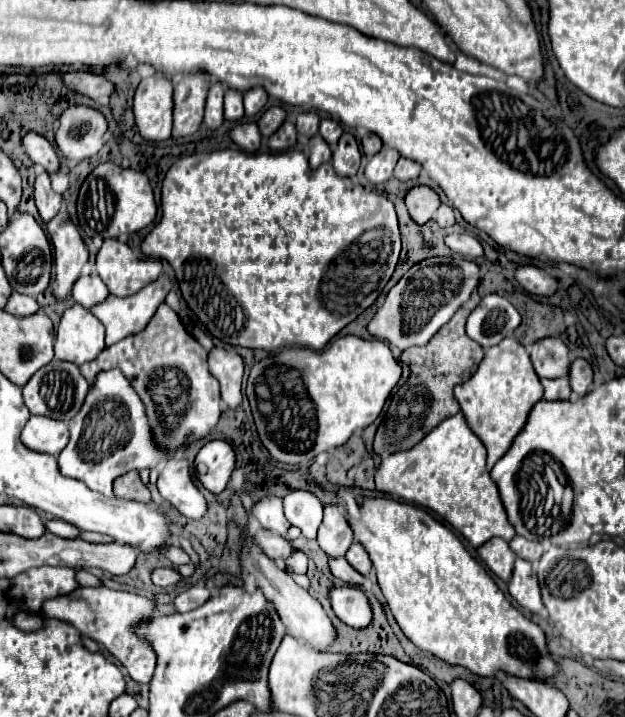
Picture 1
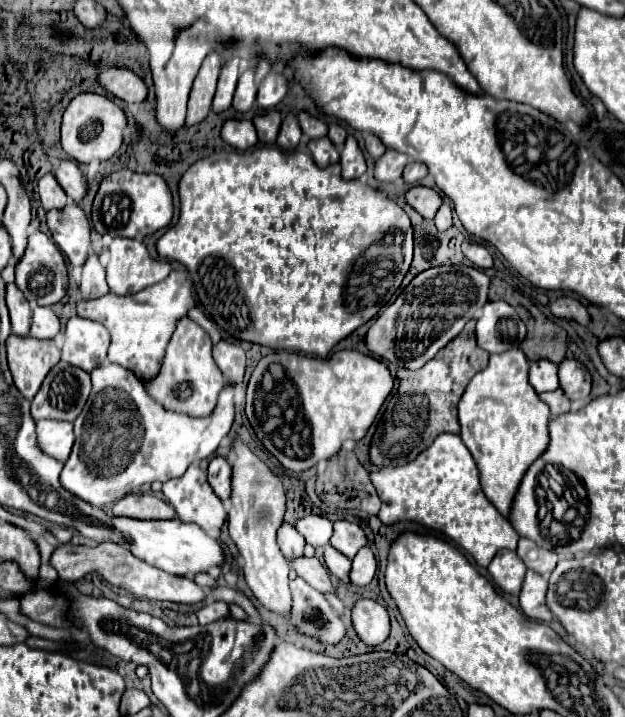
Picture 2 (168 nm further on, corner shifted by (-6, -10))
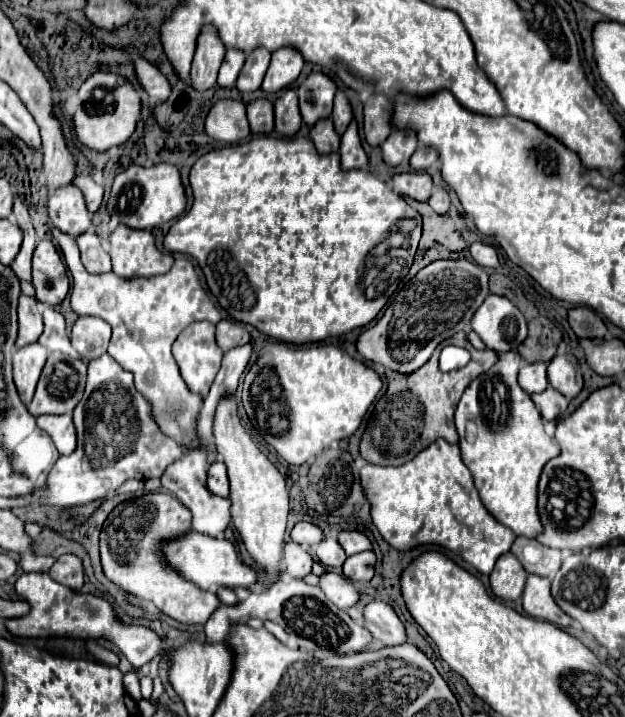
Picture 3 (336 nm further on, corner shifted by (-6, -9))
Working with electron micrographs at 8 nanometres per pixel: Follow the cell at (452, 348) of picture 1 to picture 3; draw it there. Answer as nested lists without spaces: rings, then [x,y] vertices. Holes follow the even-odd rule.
[[[465,341],[463,345],[471,353],[471,361],[461,369],[453,369],[449,373],[439,371],[439,367],[437,367],[439,351],[443,349],[443,345],[439,345],[435,349],[435,353],[431,355],[431,359],[421,369],[417,369],[409,375],[399,375],[393,371],[385,373],[385,377],[389,381],[387,393],[383,395],[381,405],[375,405],[375,409],[365,425],[361,445],[359,445],[359,453],[365,461],[369,461],[371,465],[403,465],[403,463],[411,461],[421,449],[425,449],[435,439],[445,439],[447,443],[457,443],[459,437],[457,437],[457,429],[453,423],[455,407],[457,407],[463,391],[467,389],[467,385],[477,375],[481,375],[483,371],[489,371],[497,363],[495,351],[491,351],[491,349],[477,351],[475,347],[471,347],[469,341]]]

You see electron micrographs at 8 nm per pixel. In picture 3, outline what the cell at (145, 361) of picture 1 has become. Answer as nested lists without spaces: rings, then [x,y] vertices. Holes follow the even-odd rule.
[[[197,321],[185,327],[173,343],[173,355],[189,389],[205,397],[223,357],[215,343],[215,325]]]

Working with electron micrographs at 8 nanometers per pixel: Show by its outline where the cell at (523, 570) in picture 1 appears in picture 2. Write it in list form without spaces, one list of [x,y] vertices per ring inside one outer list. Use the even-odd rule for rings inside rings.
[[[527,570],[521,596],[519,596],[519,606],[523,614],[531,620],[539,622],[551,622],[551,612],[545,604],[545,592],[547,592],[547,582],[533,570]]]

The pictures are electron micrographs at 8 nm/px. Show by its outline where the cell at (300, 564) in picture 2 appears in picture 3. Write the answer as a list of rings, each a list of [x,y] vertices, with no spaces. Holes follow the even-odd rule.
[[[325,573],[321,577],[321,591],[339,609],[349,609],[359,601],[359,591],[355,589],[355,585],[337,573]]]

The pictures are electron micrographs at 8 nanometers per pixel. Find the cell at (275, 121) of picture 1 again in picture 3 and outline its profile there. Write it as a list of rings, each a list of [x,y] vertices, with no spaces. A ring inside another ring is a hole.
[[[265,97],[253,99],[247,103],[247,119],[253,135],[271,135],[273,133],[273,103]]]

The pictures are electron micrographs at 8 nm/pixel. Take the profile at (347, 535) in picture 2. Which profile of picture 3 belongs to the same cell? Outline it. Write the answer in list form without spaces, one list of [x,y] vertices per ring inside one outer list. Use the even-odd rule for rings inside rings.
[[[341,531],[337,535],[337,541],[347,555],[355,555],[355,553],[371,549],[371,541],[367,539],[365,533],[359,533],[359,531]]]

